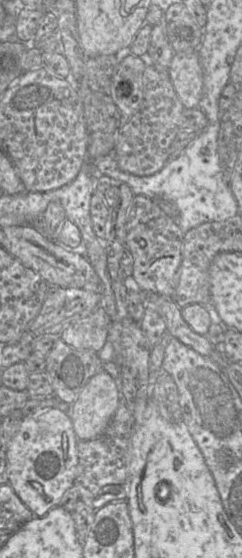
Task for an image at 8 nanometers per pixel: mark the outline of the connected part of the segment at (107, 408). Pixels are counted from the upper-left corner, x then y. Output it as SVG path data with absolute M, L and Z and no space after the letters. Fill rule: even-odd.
M105 371L86 383L72 404L71 421L79 440L100 436L114 416L119 394L114 379Z

